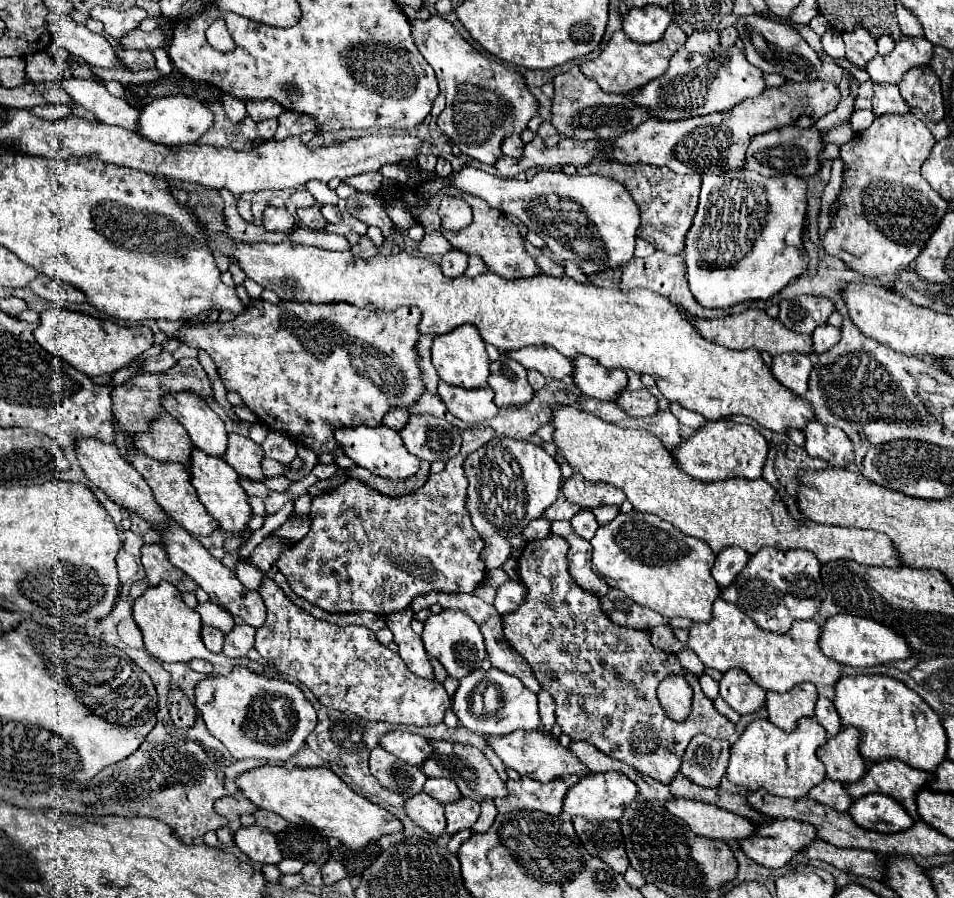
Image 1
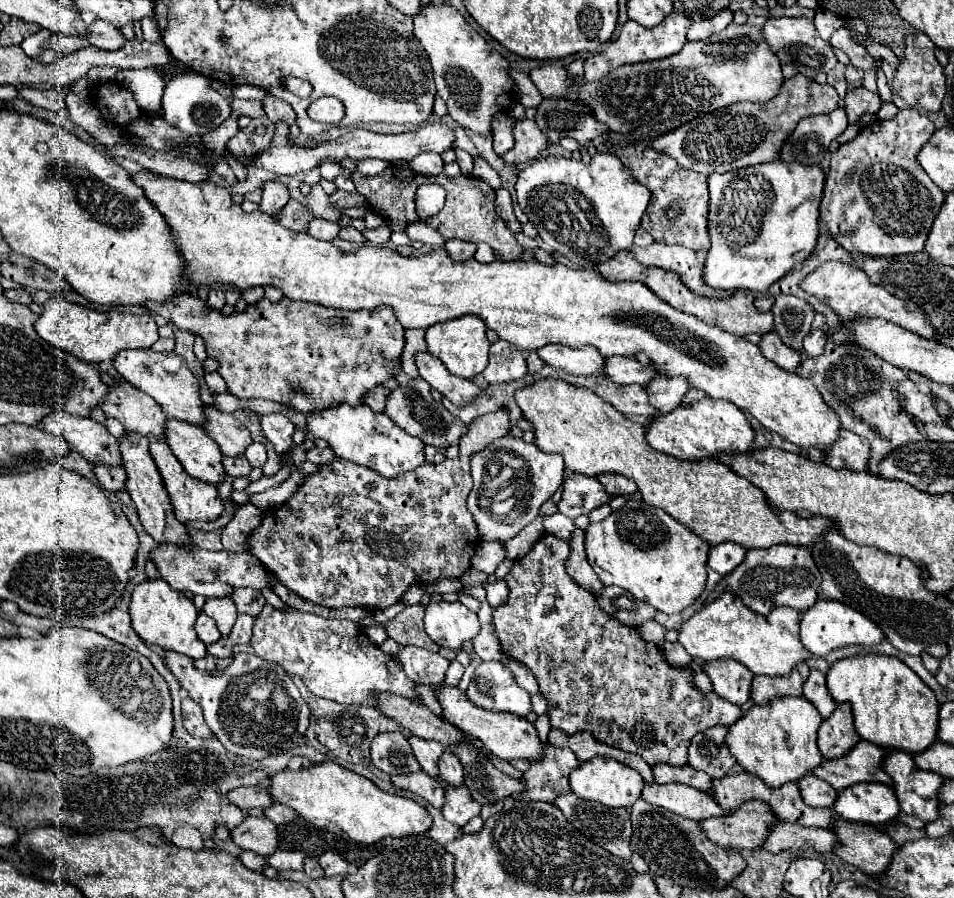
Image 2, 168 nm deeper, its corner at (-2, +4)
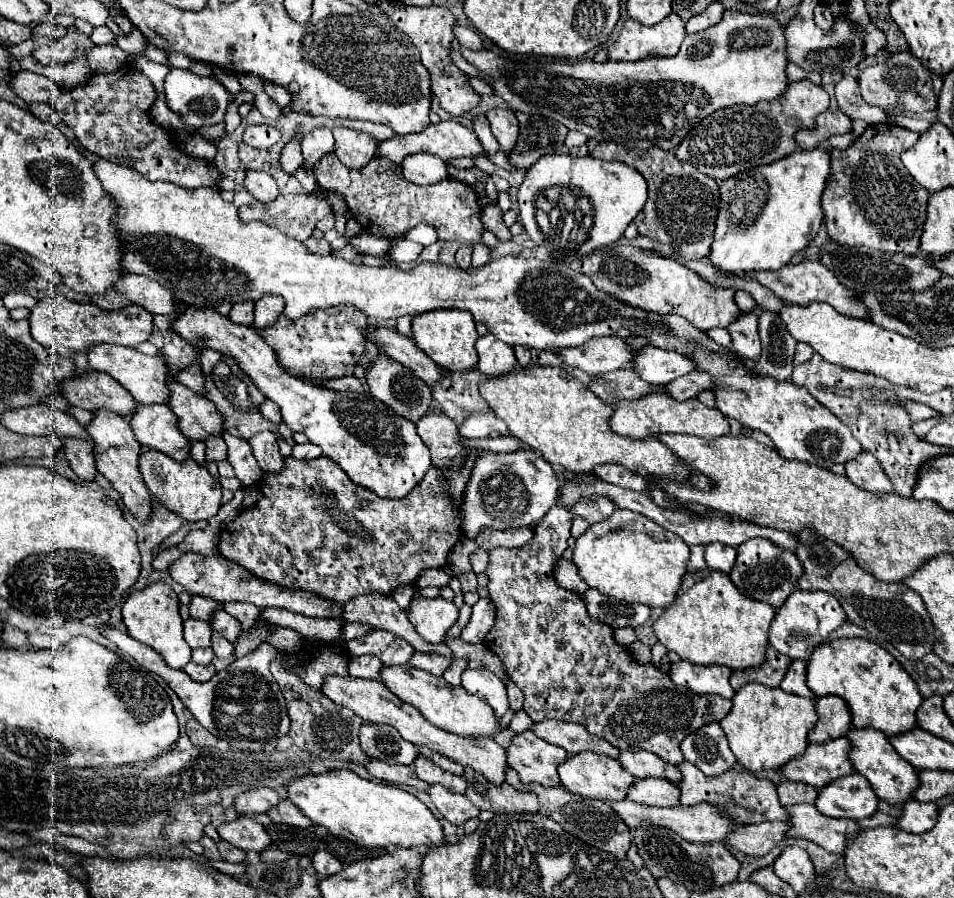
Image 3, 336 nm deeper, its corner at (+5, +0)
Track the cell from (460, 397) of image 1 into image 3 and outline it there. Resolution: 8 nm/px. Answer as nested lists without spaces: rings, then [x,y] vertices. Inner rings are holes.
[[[366,327],[366,337],[374,339],[388,357],[398,361],[406,369],[410,369],[414,375],[426,381],[426,385],[430,385],[432,389],[444,377],[442,369],[438,369],[438,365],[430,361],[430,357],[426,357],[426,353],[422,353],[422,349],[418,349],[412,339],[402,337],[392,329],[378,329],[378,327],[376,329]]]

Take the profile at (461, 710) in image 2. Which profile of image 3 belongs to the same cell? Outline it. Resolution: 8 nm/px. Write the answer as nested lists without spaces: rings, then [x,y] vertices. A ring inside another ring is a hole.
[[[402,665],[402,667],[382,669],[382,679],[396,697],[414,705],[432,725],[446,729],[450,733],[458,733],[458,737],[476,737],[476,739],[494,737],[500,731],[504,731],[504,727],[500,725],[500,719],[494,717],[494,709],[490,709],[490,705],[486,705],[478,697],[468,695],[462,687],[446,685],[444,677],[436,677],[420,669],[406,669]]]

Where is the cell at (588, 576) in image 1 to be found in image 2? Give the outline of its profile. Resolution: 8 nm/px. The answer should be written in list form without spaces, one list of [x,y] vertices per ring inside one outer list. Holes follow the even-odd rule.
[[[575,529],[573,537],[571,537],[571,555],[565,561],[565,569],[569,573],[569,577],[579,583],[583,589],[591,591],[591,593],[599,593],[603,589],[603,583],[599,581],[597,573],[593,571],[593,567],[589,565],[587,557],[585,557],[585,531]]]

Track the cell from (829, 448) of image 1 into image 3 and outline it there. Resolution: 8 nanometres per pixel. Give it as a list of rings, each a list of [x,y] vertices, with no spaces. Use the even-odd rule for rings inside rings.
[[[858,453],[854,461],[846,461],[844,465],[846,477],[858,485],[860,489],[874,491],[874,493],[892,493],[892,483],[884,475],[880,463],[874,459],[872,453]]]

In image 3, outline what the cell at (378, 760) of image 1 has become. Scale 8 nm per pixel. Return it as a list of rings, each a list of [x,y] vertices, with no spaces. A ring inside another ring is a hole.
[[[364,723],[360,727],[360,745],[368,757],[376,757],[378,761],[388,761],[390,765],[412,765],[412,761],[416,757],[416,747],[410,741],[402,739],[400,733],[390,725]]]

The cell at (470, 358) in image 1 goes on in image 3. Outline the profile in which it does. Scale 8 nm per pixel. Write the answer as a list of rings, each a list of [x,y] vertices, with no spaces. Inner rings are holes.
[[[438,309],[434,313],[422,313],[412,321],[412,335],[416,345],[442,369],[446,371],[468,371],[476,369],[478,353],[474,343],[478,339],[478,331],[470,313],[462,313],[458,309]]]

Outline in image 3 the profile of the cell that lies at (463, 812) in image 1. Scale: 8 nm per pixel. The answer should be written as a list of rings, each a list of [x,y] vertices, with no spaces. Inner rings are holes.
[[[432,785],[428,793],[430,793],[430,799],[436,805],[436,809],[452,825],[464,825],[468,819],[478,817],[478,813],[480,813],[478,807],[474,807],[464,795],[450,793],[444,785]]]

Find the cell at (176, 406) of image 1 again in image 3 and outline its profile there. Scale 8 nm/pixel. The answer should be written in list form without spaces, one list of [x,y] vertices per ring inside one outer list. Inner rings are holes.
[[[94,345],[88,351],[88,363],[96,371],[112,375],[124,389],[130,391],[130,395],[140,405],[166,405],[170,401],[170,393],[168,393],[170,369],[166,367],[166,361],[160,355],[150,357],[136,349],[124,349],[118,345]]]

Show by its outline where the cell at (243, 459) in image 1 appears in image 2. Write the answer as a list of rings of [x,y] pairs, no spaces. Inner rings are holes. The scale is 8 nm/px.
[[[203,405],[205,433],[219,445],[223,455],[243,455],[245,445],[253,443],[249,429],[229,413],[221,413],[217,407]]]

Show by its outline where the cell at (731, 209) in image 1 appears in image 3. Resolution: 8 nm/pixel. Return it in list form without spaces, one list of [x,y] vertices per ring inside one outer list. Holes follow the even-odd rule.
[[[816,147],[816,149],[810,149],[810,151],[794,151],[792,155],[780,159],[780,161],[774,161],[770,165],[760,165],[752,171],[746,171],[746,173],[738,173],[738,177],[730,177],[726,181],[720,183],[720,205],[718,205],[718,217],[716,217],[716,231],[714,231],[714,243],[712,243],[712,253],[710,253],[710,261],[712,265],[726,277],[732,277],[732,275],[738,275],[738,273],[752,273],[752,271],[778,271],[782,269],[784,265],[790,263],[790,259],[798,253],[798,251],[804,251],[808,247],[808,243],[816,237],[816,233],[820,231],[820,223],[822,223],[822,207],[820,207],[820,197],[822,197],[822,191],[824,191],[824,185],[826,185],[826,179],[830,175],[830,153],[826,153],[824,149]]]

